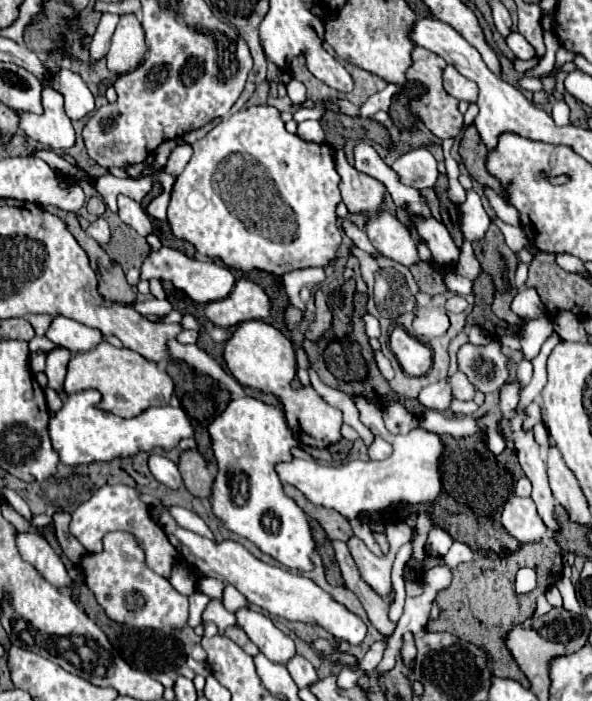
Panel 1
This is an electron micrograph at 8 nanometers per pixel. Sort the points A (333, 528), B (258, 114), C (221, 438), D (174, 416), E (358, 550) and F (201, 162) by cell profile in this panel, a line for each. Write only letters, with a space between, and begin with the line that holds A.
A
B F
C
D
E

